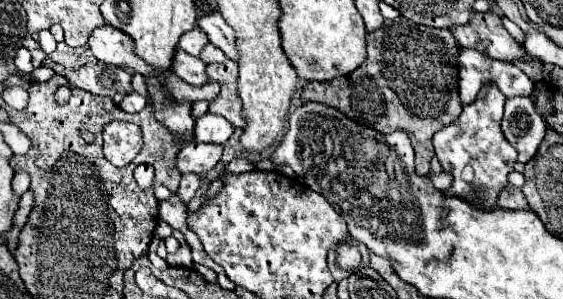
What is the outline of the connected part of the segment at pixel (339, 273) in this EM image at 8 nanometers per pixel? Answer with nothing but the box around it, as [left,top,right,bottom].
[328,250,350,282]

